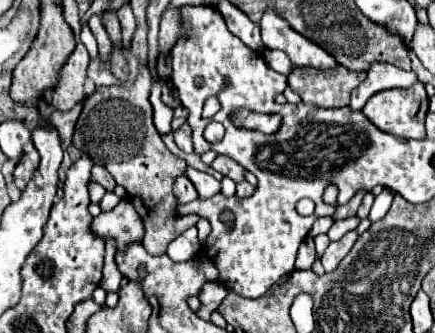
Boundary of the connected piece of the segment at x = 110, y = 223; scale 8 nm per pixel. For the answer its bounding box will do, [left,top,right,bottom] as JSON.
[92,199,144,249]

